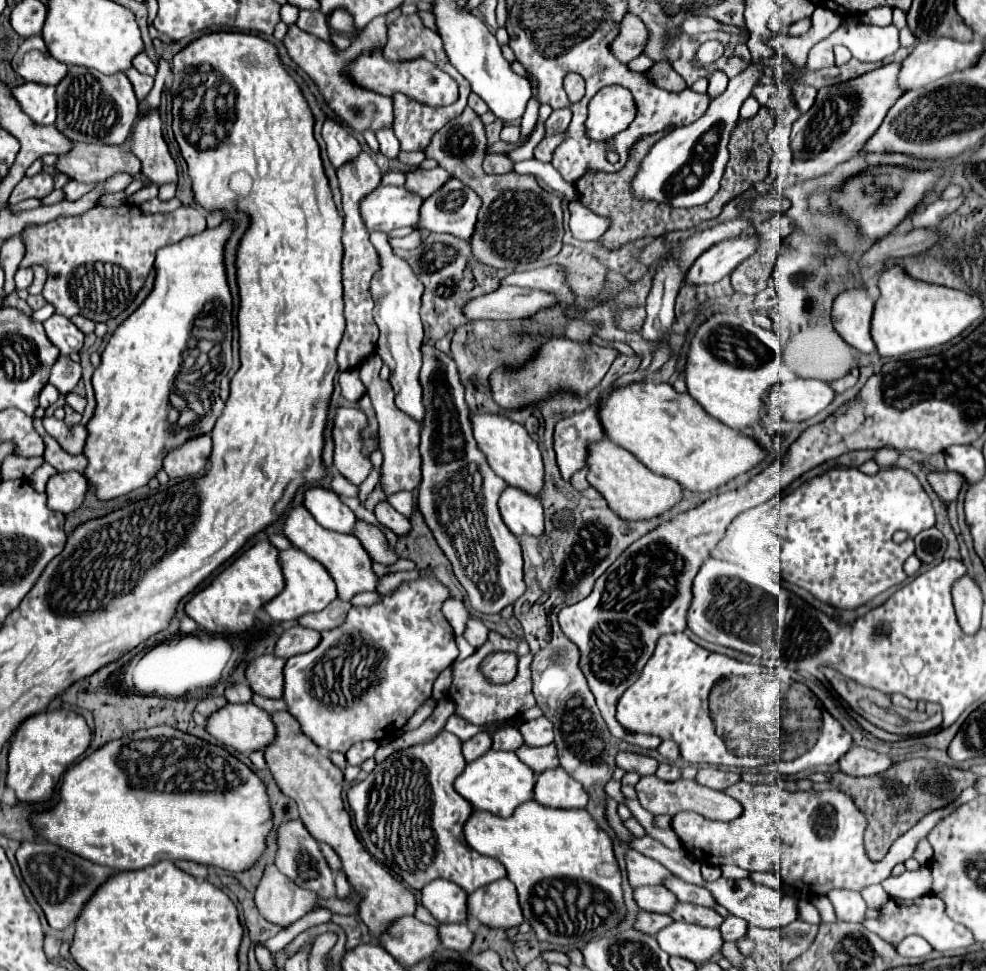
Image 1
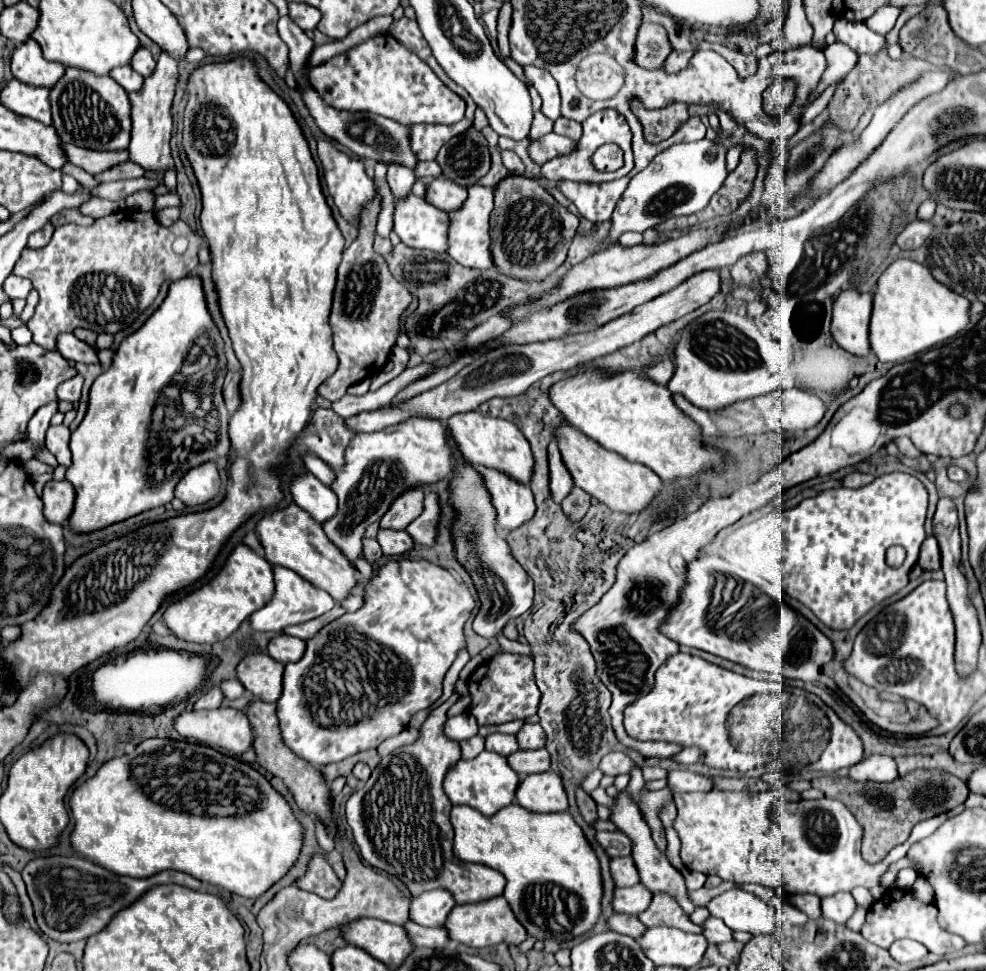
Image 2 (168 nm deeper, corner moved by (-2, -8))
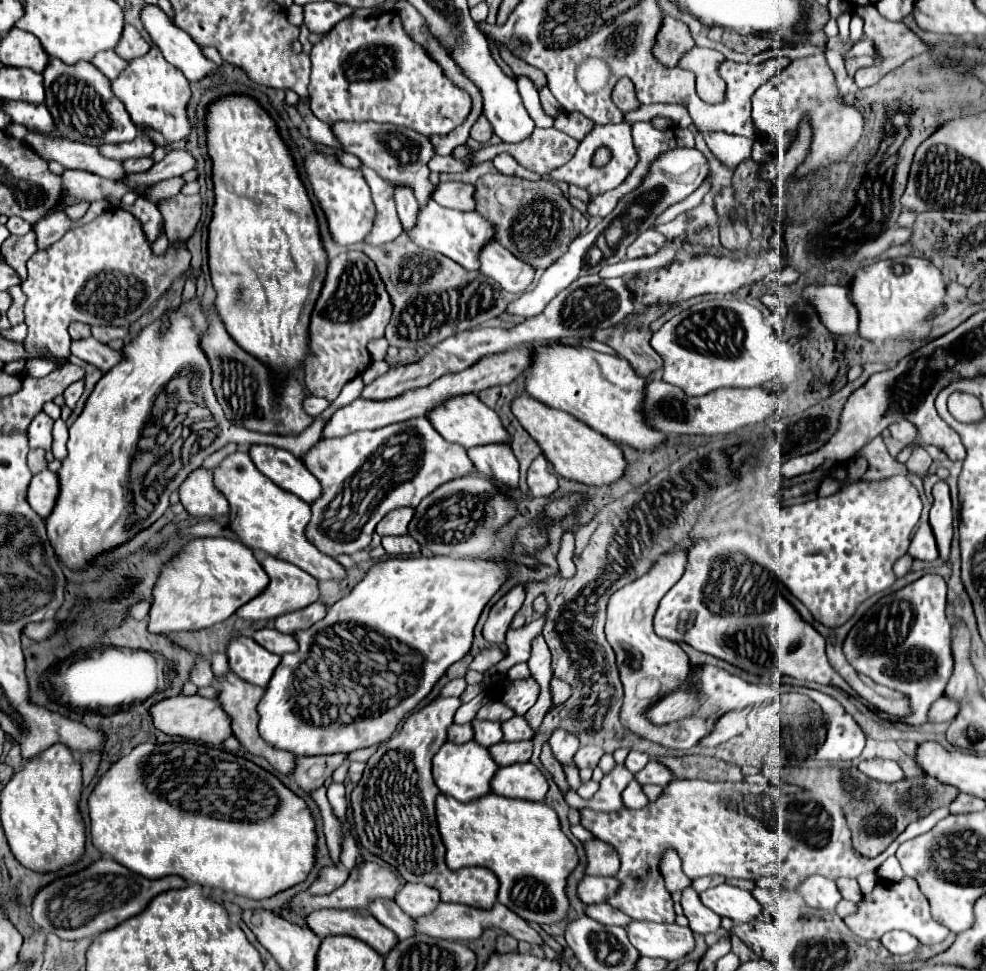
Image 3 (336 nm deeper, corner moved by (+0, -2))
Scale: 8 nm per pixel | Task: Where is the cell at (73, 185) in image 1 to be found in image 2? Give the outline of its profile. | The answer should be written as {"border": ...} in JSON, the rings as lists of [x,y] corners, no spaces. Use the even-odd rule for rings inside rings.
{"border":[[[68,209],[68,211],[60,211],[60,215],[56,215],[56,219],[52,219],[52,225],[64,225],[64,223],[76,223],[76,225],[92,225],[95,219],[82,215],[80,209]]]}

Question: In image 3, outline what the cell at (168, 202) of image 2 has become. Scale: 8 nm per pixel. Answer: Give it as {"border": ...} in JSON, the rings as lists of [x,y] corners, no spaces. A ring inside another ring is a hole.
{"border":[[[180,193],[176,197],[162,201],[158,207],[164,217],[164,231],[168,243],[172,245],[176,245],[178,241],[188,243],[202,215],[202,197]]]}

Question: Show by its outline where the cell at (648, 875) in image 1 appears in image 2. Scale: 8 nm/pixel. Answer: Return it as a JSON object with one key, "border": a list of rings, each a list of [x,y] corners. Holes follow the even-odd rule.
{"border":[[[618,857],[610,861],[610,869],[616,881],[616,887],[632,887],[640,883],[640,875],[632,857]]]}

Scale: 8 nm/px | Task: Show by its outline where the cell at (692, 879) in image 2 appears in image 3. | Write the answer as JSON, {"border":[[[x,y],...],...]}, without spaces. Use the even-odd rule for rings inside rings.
{"border":[[[688,887],[684,893],[682,893],[682,909],[684,909],[684,915],[688,917],[690,921],[690,929],[694,933],[712,933],[720,927],[720,917],[716,913],[710,913],[710,909],[706,909],[698,897],[698,893]]]}

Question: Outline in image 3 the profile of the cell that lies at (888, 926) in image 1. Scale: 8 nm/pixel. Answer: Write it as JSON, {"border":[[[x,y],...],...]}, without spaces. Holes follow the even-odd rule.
{"border":[[[902,877],[896,883],[878,881],[876,887],[862,897],[856,913],[844,917],[844,923],[862,939],[882,939],[884,933],[894,929],[904,929],[914,935],[920,943],[940,943],[950,933],[946,927],[938,925],[930,915],[930,905],[926,897],[920,893],[918,883],[912,877]]]}

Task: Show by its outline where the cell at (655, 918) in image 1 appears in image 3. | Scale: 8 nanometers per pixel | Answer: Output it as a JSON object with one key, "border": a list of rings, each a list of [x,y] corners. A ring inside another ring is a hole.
{"border":[[[598,903],[598,905],[590,905],[586,907],[586,915],[604,923],[604,925],[620,925],[620,927],[626,927],[632,919],[624,913],[620,913],[618,909],[610,907],[608,903]]]}

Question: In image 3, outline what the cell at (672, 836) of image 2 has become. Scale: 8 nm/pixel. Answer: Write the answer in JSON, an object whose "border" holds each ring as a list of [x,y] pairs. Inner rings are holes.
{"border":[[[632,779],[628,783],[628,787],[622,791],[622,803],[624,803],[624,807],[628,807],[628,809],[640,809],[640,807],[646,805],[646,801],[648,799],[642,793],[642,787]]]}

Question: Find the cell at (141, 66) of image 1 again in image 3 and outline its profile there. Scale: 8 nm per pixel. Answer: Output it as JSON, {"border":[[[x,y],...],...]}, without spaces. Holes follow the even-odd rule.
{"border":[[[124,25],[124,31],[122,31],[122,37],[116,45],[116,53],[122,57],[122,59],[134,59],[134,57],[140,57],[144,55],[146,51],[150,49],[150,45],[142,39],[142,35],[132,27],[132,25]]]}

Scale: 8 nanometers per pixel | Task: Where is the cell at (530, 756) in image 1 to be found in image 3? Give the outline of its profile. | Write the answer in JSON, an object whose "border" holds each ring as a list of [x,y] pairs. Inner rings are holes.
{"border":[[[500,741],[492,747],[488,747],[488,753],[494,759],[494,763],[498,763],[500,767],[514,765],[514,763],[524,763],[524,761],[530,761],[532,741],[514,741],[514,743]]]}

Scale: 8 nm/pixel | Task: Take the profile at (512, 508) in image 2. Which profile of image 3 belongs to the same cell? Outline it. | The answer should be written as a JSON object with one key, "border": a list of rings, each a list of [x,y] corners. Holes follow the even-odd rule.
{"border":[[[508,443],[478,445],[468,451],[478,473],[488,479],[500,481],[506,487],[518,487],[518,461]]]}

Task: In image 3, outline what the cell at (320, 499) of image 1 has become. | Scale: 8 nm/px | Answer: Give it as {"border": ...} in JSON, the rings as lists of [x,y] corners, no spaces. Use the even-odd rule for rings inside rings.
{"border":[[[252,445],[250,459],[254,459],[260,473],[264,473],[278,487],[298,495],[302,501],[312,503],[320,497],[322,487],[318,479],[290,451],[270,445]]]}

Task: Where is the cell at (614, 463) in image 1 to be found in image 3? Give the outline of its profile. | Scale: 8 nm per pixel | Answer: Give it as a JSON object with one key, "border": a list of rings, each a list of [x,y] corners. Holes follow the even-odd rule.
{"border":[[[530,395],[516,397],[510,405],[514,417],[530,433],[530,437],[540,445],[544,457],[552,463],[554,473],[574,479],[586,485],[608,485],[622,477],[626,469],[626,459],[622,451],[604,435],[578,421],[574,415],[552,409]]]}

